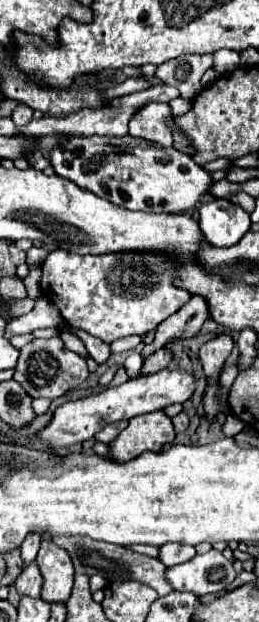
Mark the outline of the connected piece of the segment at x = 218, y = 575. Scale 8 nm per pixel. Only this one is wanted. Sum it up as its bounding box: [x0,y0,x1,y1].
[165,549,235,595]

